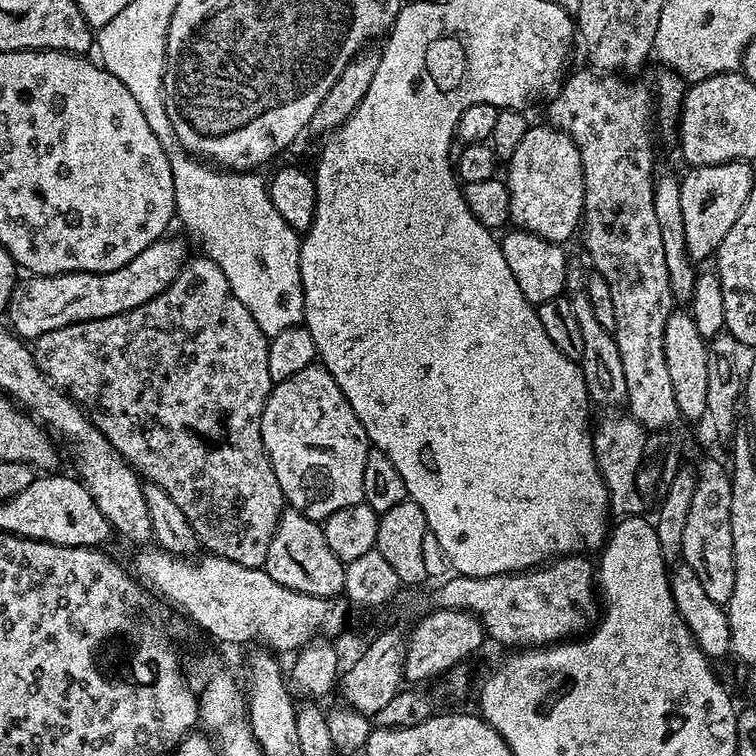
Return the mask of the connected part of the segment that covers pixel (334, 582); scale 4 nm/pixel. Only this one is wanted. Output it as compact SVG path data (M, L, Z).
M285 507L280 515L278 530L274 530L274 538L270 538L270 551L263 566L270 578L295 592L336 598L344 591L345 567L344 561L339 560L326 543L323 527L295 508Z

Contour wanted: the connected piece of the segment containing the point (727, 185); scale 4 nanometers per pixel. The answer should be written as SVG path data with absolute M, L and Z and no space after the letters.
M731 160L710 166L692 166L680 181L685 248L693 262L711 261L715 257L722 238L738 222L746 198L754 187L753 165L747 160Z

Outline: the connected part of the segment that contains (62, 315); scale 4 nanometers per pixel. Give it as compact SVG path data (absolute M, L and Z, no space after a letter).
M161 238L154 241L138 258L130 258L126 266L109 272L63 272L57 276L33 276L17 283L8 303L7 323L13 332L25 341L35 341L37 336L50 334L62 326L83 320L101 320L134 310L150 298L162 294L174 282L190 253L180 240Z

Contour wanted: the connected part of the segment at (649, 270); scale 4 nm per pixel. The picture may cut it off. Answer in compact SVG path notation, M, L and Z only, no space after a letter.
M595 71L576 72L565 79L563 86L556 96L547 101L547 123L551 127L565 132L578 146L578 154L582 158L582 174L584 175L584 215L582 217L582 236L584 232L584 248L592 259L595 275L606 278L606 286L610 286L610 295L614 301L614 335L618 342L618 354L622 354L622 370L626 373L626 401L627 411L646 430L652 428L668 428L675 420L681 419L678 402L674 402L674 386L670 382L670 373L666 367L666 350L664 349L664 335L669 314L674 310L674 297L668 285L666 255L663 254L662 233L658 228L658 221L654 214L654 173L657 171L656 156L652 153L652 92L644 84L627 84L627 79L616 74L597 74Z

